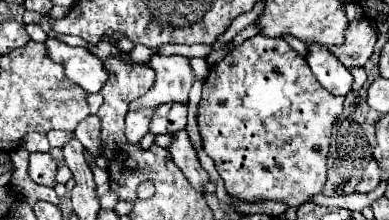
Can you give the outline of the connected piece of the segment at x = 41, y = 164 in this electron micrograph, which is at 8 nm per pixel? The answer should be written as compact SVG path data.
M30 153L30 179L34 183L46 185L46 187L54 187L56 185L56 161L52 159L50 153Z

